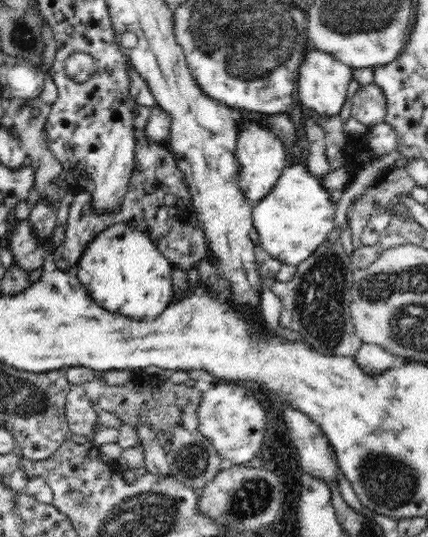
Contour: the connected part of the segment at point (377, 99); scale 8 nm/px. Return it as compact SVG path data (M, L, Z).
M375 84L363 86L357 91L351 103L351 116L371 128L386 122L387 98Z

